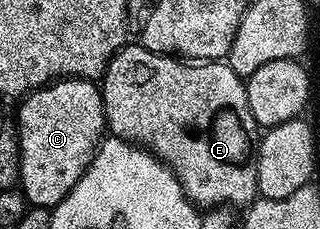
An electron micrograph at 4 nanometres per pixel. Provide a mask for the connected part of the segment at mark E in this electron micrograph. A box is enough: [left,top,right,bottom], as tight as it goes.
[99,45,258,209]

